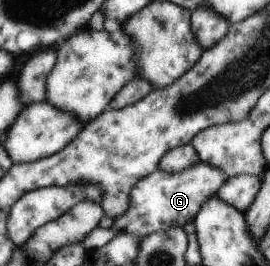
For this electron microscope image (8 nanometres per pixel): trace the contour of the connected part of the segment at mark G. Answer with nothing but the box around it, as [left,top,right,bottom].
[112,161,229,237]

